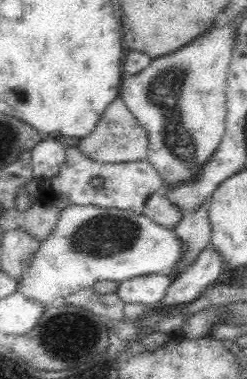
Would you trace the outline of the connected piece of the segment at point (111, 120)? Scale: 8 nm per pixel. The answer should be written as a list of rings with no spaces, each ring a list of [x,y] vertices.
[[[120,96],[106,108],[94,131],[79,139],[78,148],[84,156],[98,163],[129,163],[147,159],[149,139],[147,131],[130,113]]]

